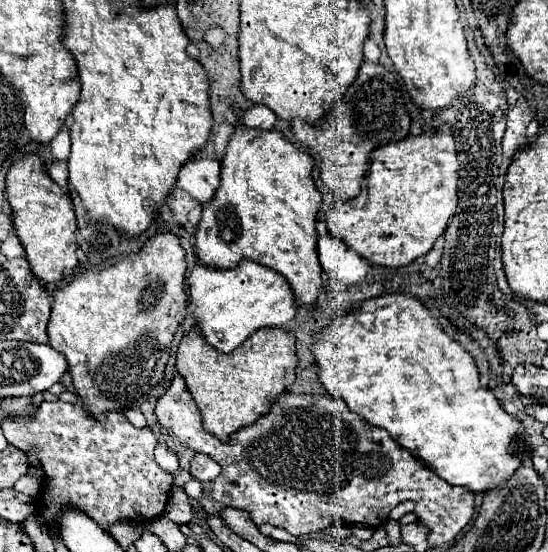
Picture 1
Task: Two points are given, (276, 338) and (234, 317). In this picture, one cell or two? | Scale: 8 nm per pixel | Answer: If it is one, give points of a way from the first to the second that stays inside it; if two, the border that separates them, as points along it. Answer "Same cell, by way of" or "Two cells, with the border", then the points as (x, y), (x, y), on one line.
Two cells, with the border (235, 349), (261, 327), (280, 327)

